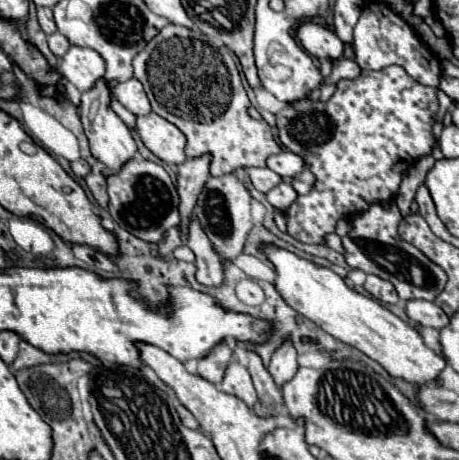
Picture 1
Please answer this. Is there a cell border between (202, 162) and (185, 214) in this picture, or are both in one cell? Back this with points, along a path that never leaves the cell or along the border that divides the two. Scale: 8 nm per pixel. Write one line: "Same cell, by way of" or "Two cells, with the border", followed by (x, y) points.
Same cell, by way of (191, 188)

